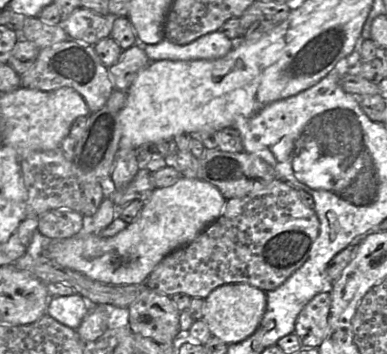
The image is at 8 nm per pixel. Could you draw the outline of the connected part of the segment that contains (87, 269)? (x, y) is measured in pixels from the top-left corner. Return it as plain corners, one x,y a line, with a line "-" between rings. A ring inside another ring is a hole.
181,177
175,184
165,188
155,188
144,203
138,218
113,237
102,237
91,228
66,239
49,241
45,255
54,263
84,274
86,277
109,285
144,284
157,265
170,253
194,241
210,224
222,214
226,199
212,184
200,179

